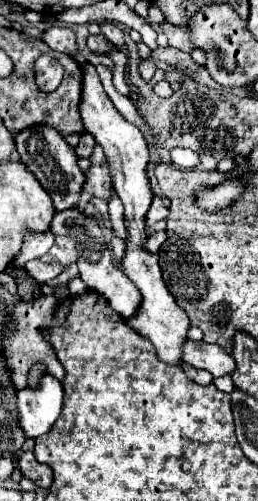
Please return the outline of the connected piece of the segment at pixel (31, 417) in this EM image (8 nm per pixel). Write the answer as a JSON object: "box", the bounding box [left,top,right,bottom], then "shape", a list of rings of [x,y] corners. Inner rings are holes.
{"box":[18,374,64,438],"shape":[[[42,374],[36,386],[26,386],[18,392],[18,410],[20,410],[20,424],[24,426],[26,438],[38,438],[46,434],[62,412],[64,402],[64,388],[52,374]]]}

